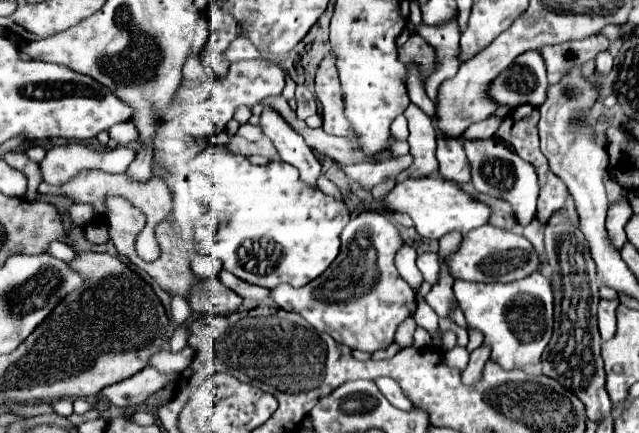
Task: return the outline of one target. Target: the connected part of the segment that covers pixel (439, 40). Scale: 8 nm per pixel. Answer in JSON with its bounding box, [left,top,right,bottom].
[414,21,460,101]

